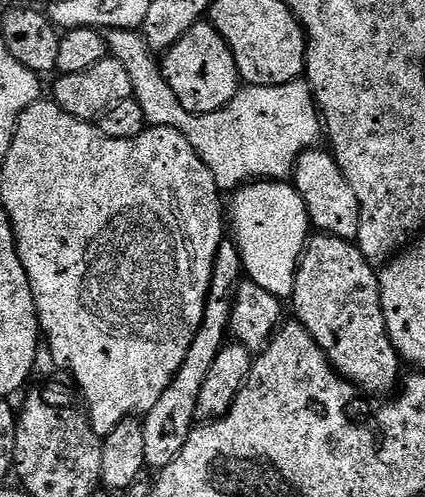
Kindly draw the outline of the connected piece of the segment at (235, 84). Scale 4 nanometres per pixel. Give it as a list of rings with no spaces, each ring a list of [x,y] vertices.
[[[199,23],[195,27],[191,27],[191,31],[187,31],[187,35],[183,35],[183,39],[176,41],[167,50],[163,57],[163,76],[171,87],[171,91],[175,91],[179,103],[192,113],[219,111],[227,103],[231,103],[231,99],[243,85],[233,51],[212,23]]]

